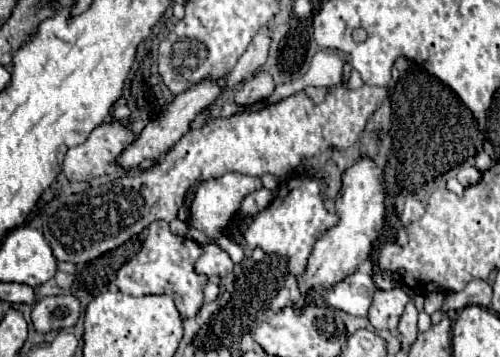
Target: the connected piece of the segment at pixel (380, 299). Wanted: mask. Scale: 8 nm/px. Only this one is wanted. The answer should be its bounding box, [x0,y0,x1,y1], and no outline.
[369,286,409,330]

